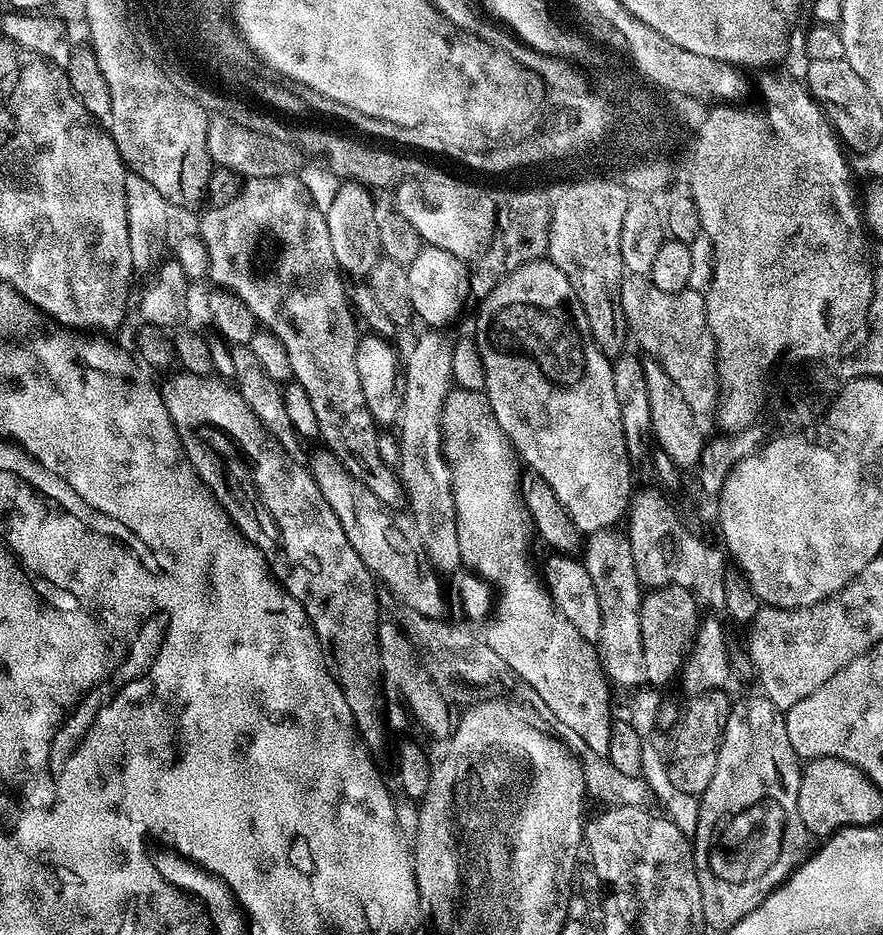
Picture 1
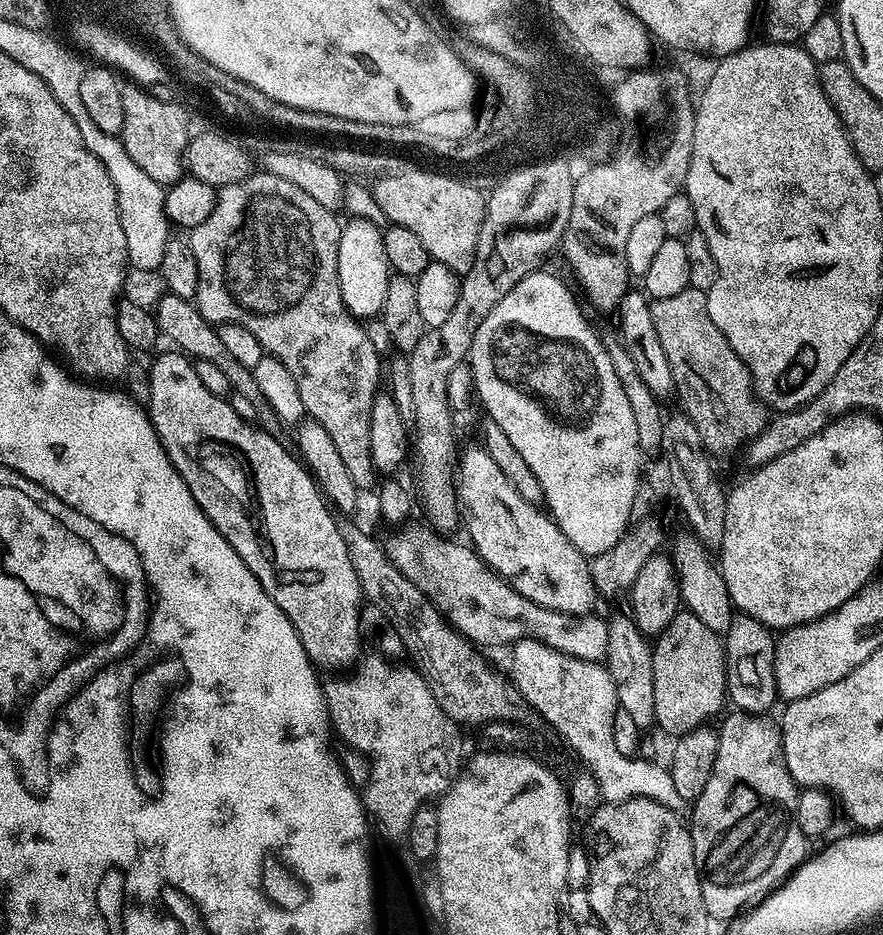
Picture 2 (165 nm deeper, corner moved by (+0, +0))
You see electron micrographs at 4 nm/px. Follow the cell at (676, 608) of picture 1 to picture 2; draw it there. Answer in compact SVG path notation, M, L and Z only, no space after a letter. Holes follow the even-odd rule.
M681 610L677 612L674 622L670 622L670 626L655 637L651 650L657 729L679 738L695 728L705 727L712 722L708 720L716 715L719 717L725 711L728 691L725 641L713 625L701 622L693 612Z

